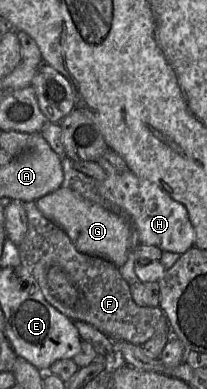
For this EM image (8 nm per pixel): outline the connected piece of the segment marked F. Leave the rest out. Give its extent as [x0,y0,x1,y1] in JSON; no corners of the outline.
[18,202,171,346]

